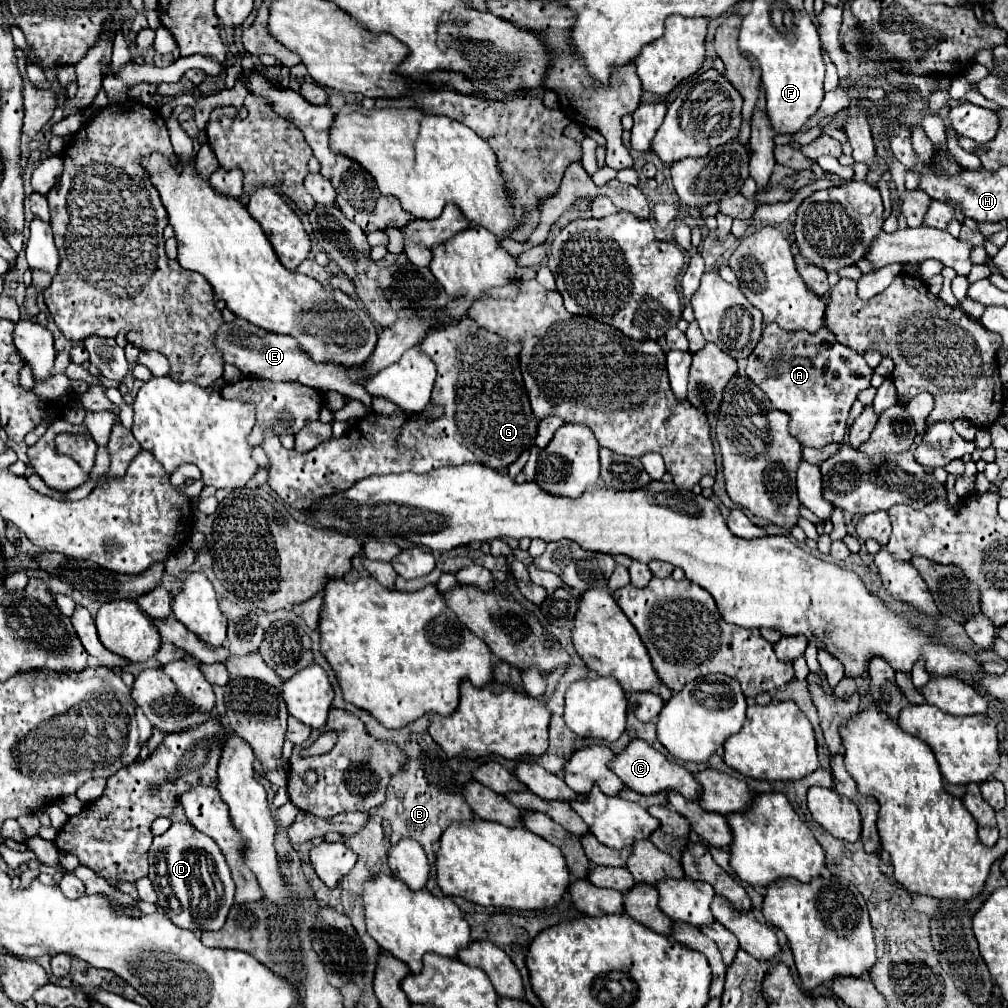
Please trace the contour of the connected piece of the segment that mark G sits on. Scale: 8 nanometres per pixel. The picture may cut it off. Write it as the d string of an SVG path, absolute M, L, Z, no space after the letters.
M462 316L460 322L436 324L432 332L428 332L422 340L420 350L426 352L438 368L438 378L430 402L442 406L444 416L430 420L426 414L394 412L392 416L386 416L378 412L368 412L364 418L356 420L340 438L330 438L306 454L286 450L274 434L264 434L262 448L272 460L272 466L268 470L268 484L286 504L296 510L312 510L316 506L314 500L344 492L352 488L358 480L364 480L374 474L402 474L406 470L426 474L440 466L458 466L466 462L480 462L488 468L504 468L510 466L526 448L532 446L532 440L536 438L538 430L538 420L532 414L520 372L518 356L522 344L508 342L502 336L480 328L470 316Z

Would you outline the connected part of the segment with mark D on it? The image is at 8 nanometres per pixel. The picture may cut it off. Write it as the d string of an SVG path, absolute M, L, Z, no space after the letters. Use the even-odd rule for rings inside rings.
M176 822L154 838L148 858L148 878L156 888L158 904L176 926L192 932L218 930L224 926L228 910L234 904L234 882L230 868L212 838L198 832L190 822ZM202 902L206 904L206 914L202 914Z

